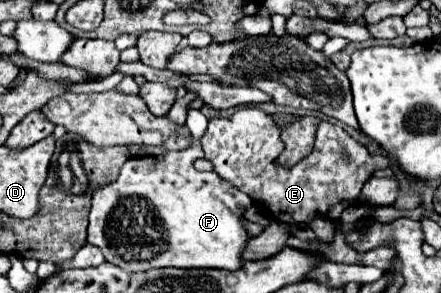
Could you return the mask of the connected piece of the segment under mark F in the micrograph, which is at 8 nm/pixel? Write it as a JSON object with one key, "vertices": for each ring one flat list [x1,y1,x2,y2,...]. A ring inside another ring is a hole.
{"vertices":[[189,109,187,127,193,135,189,149,129,159,121,167,119,179,93,195,89,217,91,237,87,241,103,251,105,261,127,273,153,267,225,271,243,267,243,251,251,235,241,219,253,201,215,173,201,173,193,167,195,159,203,155,197,141,207,129,207,117,199,109],[143,247,151,247,155,257,149,261,141,259]]}

